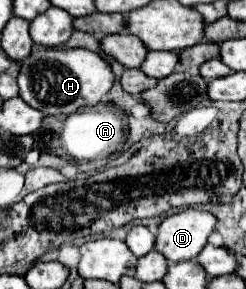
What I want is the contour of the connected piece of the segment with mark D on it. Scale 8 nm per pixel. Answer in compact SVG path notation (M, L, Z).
M184 209L160 223L154 249L168 261L194 259L204 249L208 235L214 231L214 225L216 219L212 213Z

